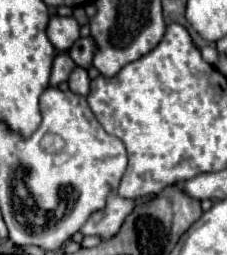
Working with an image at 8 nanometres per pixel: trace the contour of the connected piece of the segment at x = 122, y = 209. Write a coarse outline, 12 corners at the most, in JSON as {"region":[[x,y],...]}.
{"region":[[118,195],[104,211],[94,213],[80,229],[82,235],[104,239],[118,233],[134,201]]}

